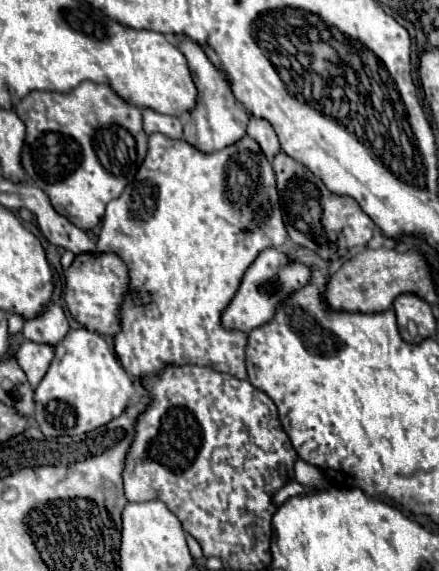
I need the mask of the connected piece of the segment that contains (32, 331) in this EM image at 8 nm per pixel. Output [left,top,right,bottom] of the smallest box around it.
[23,303,69,347]

